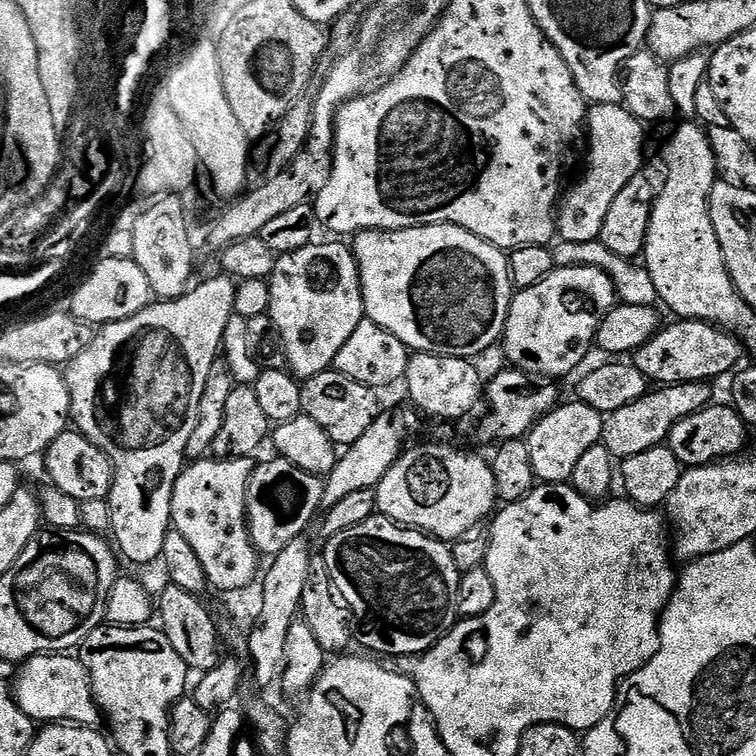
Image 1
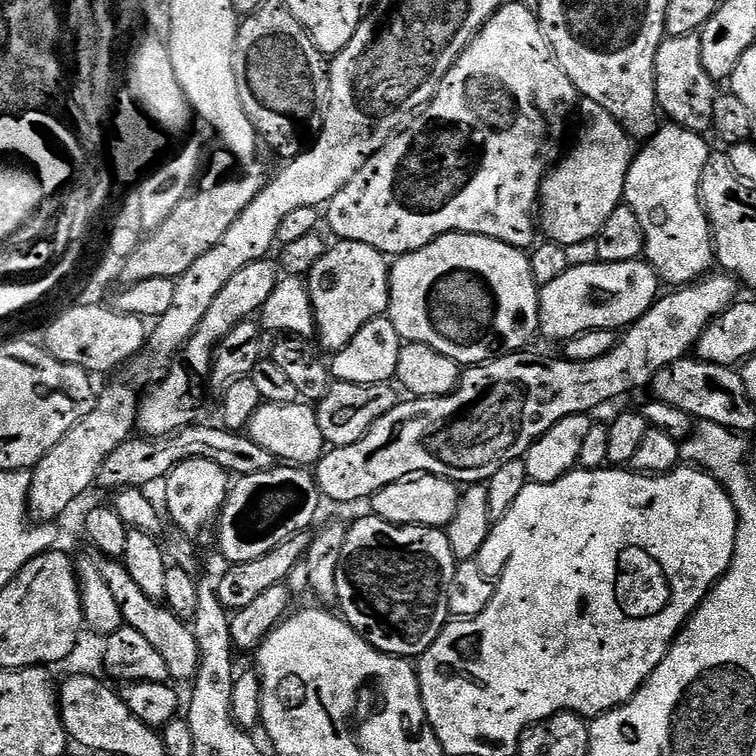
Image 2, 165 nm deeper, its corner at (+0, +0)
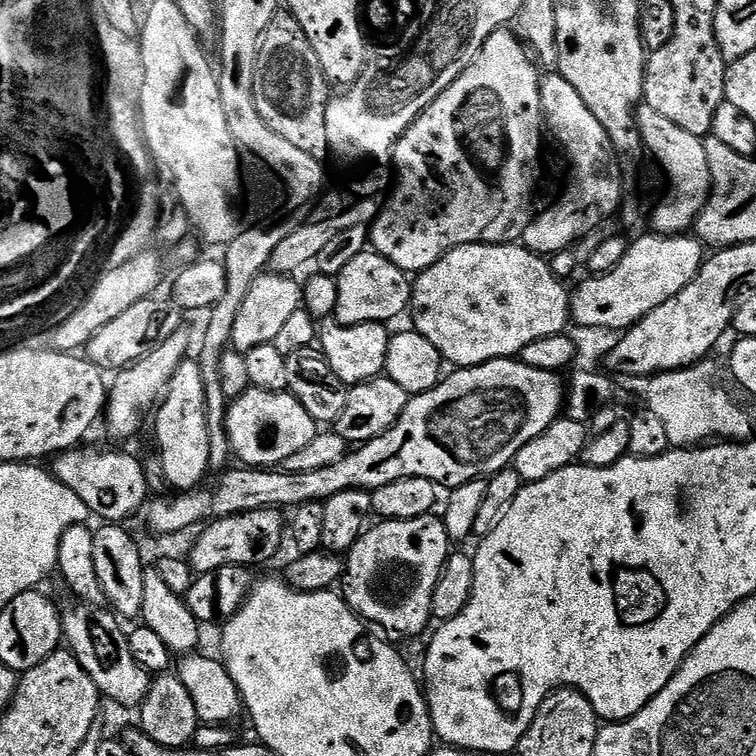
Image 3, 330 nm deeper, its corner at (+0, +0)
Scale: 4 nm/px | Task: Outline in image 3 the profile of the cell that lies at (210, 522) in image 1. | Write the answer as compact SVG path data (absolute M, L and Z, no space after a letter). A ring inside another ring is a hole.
M189 358L178 366L174 378L168 383L168 391L164 393L155 409L156 416L156 444L162 458L163 469L169 485L176 490L198 488L205 483L204 475L209 475L210 438L207 436L207 404L206 390L203 388L202 371L197 361Z

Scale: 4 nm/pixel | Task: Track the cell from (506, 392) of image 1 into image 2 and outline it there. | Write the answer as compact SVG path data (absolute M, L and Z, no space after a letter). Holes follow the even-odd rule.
M720 270L705 275L695 284L677 287L669 291L672 292L669 296L661 295L651 310L631 325L617 339L615 346L602 354L602 358L594 358L594 362L574 362L563 358L539 360L536 356L524 356L528 354L518 351L469 367L448 396L405 399L405 404L404 401L397 403L385 416L378 418L378 422L374 422L374 426L370 426L368 433L358 442L325 451L314 465L320 495L327 499L329 496L340 504L367 501L378 490L417 474L441 476L460 486L487 482L498 466L521 459L528 453L528 447L539 436L546 434L550 426L562 422L562 418L595 413L595 408L602 407L607 400L616 400L643 384L644 387L649 385L658 370L685 359L695 349L708 323L737 303L740 291L742 288L736 277Z

